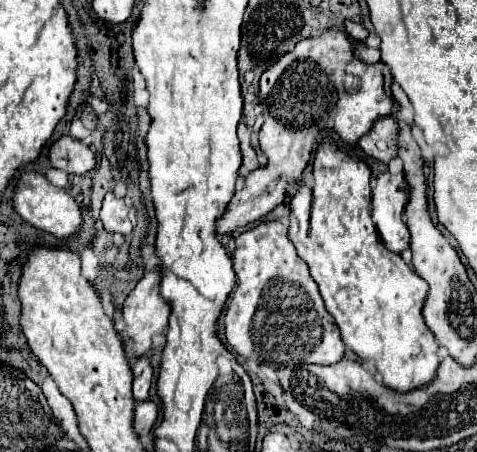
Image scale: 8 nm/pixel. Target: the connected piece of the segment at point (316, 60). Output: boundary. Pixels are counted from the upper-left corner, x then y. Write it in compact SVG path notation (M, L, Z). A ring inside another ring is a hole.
M333 28L325 30L317 38L301 40L295 46L295 50L281 54L263 72L263 76L259 80L259 102L265 108L263 110L265 120L261 126L259 142L261 142L261 152L267 156L267 162L261 168L249 172L247 178L243 178L241 186L229 200L223 218L219 218L219 222L217 222L217 234L223 236L223 234L233 232L239 226L257 222L263 216L267 216L275 206L279 206L285 200L287 186L301 178L301 174L311 158L313 146L317 144L321 134L327 134L327 132L337 134L345 144L349 144L353 148L359 142L359 138L363 138L379 118L391 116L395 112L395 100L391 96L391 82L393 82L391 72L387 70L387 66L383 62L373 64L373 66L359 62L359 58L353 56L351 42L347 40L347 36ZM345 76L357 76L357 80L359 80L357 88L345 88Z

